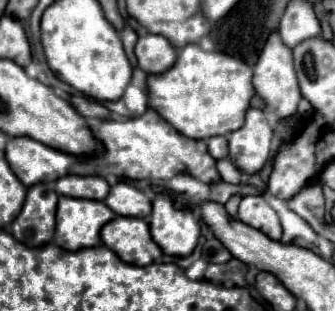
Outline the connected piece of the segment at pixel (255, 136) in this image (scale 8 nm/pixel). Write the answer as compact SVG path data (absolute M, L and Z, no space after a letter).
M247 109L241 129L229 133L229 159L243 173L259 173L269 159L273 131L261 109Z

